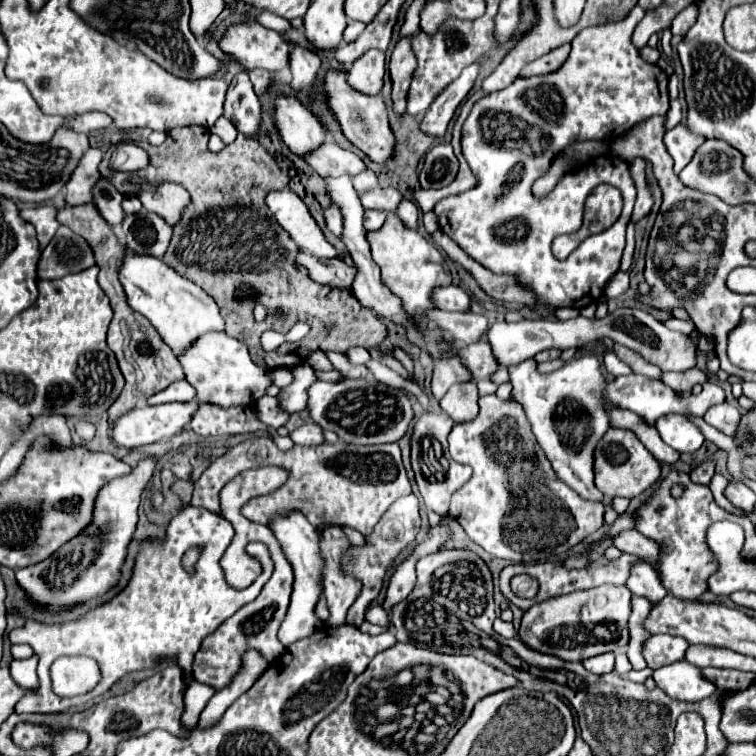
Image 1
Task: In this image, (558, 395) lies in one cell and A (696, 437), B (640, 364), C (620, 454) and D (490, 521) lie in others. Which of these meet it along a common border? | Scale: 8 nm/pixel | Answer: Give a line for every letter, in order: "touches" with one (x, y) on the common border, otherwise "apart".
A: touches (667, 414)
B: touches (646, 376)
C: touches (594, 469)
D: touches (549, 460)

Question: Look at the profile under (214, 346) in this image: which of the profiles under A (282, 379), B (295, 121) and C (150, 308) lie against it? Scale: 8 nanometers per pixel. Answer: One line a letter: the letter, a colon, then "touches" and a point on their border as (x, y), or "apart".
A: touches (271, 377)
B: apart
C: touches (198, 338)

